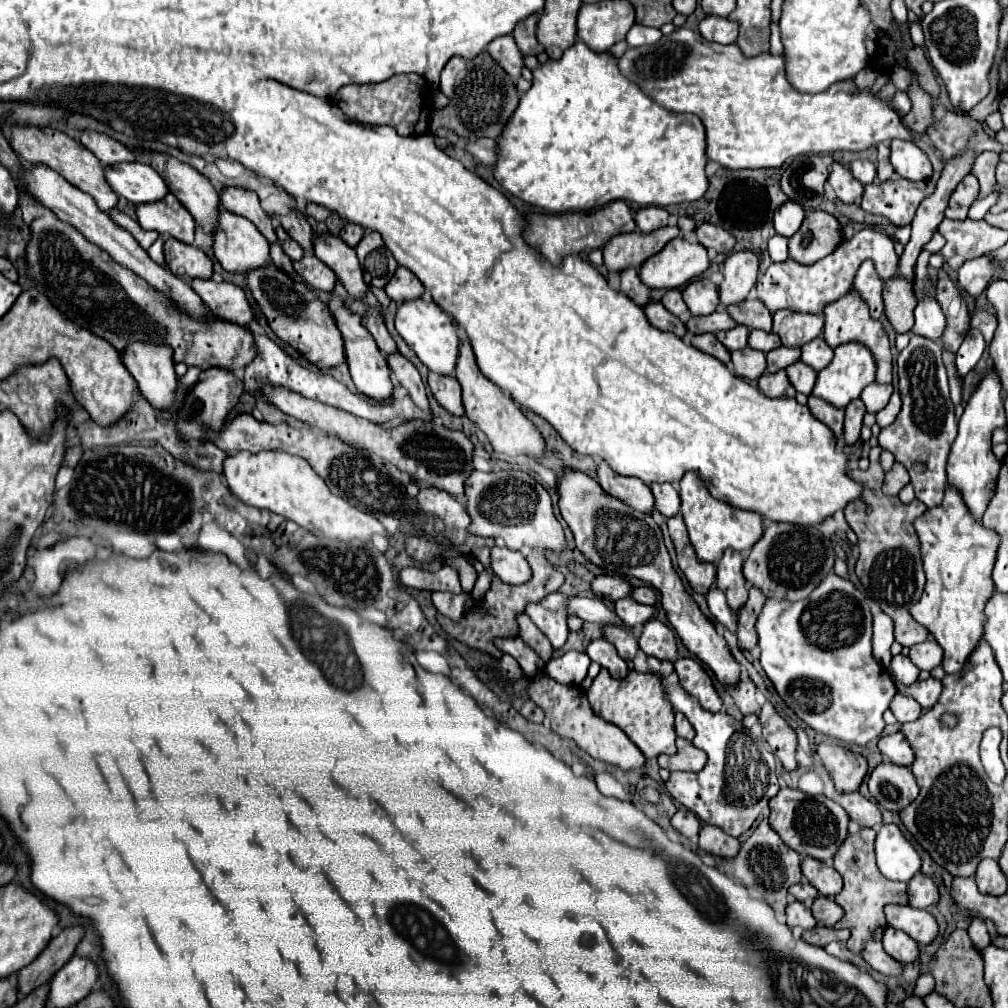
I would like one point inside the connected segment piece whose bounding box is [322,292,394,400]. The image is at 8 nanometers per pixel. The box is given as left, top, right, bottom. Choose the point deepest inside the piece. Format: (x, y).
(368, 367)

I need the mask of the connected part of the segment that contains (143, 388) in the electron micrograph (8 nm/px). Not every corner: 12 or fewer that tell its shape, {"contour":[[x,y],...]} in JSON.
{"contour":[[130,342],[120,352],[142,396],[170,410],[172,348]]}

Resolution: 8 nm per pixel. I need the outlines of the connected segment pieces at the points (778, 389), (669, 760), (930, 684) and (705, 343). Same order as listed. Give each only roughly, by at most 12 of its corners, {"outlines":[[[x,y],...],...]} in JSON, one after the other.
{"outlines":[[[786,372],[762,374],[758,388],[770,398],[794,398]],[[678,738],[674,756],[658,756],[670,772],[700,772],[706,752]],[[936,678],[898,684],[900,694],[914,698],[930,710],[942,694],[942,682]],[[714,334],[692,336],[692,346],[730,362],[730,352]]]}

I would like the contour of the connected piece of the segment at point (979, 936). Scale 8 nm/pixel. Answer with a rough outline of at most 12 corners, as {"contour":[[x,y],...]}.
{"contour":[[982,918],[970,922],[968,934],[974,946],[984,950],[990,944]]}

